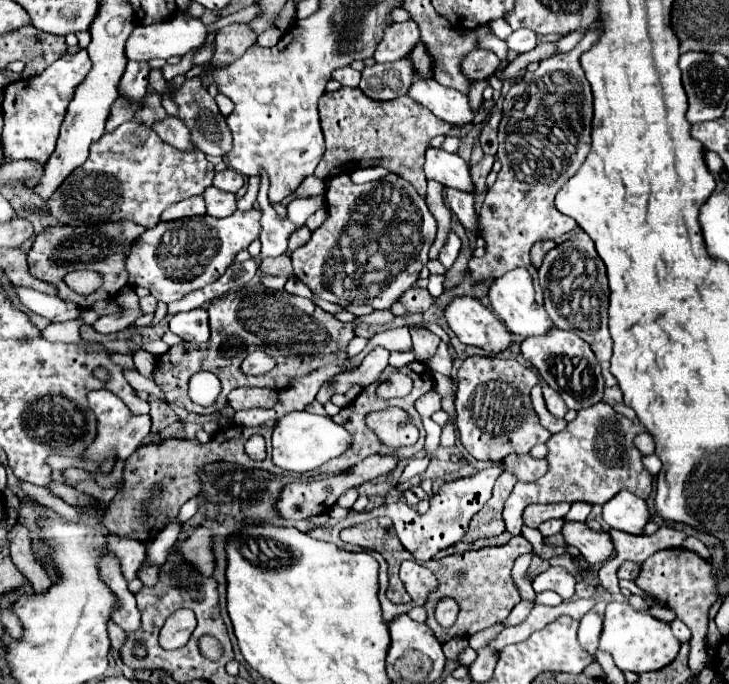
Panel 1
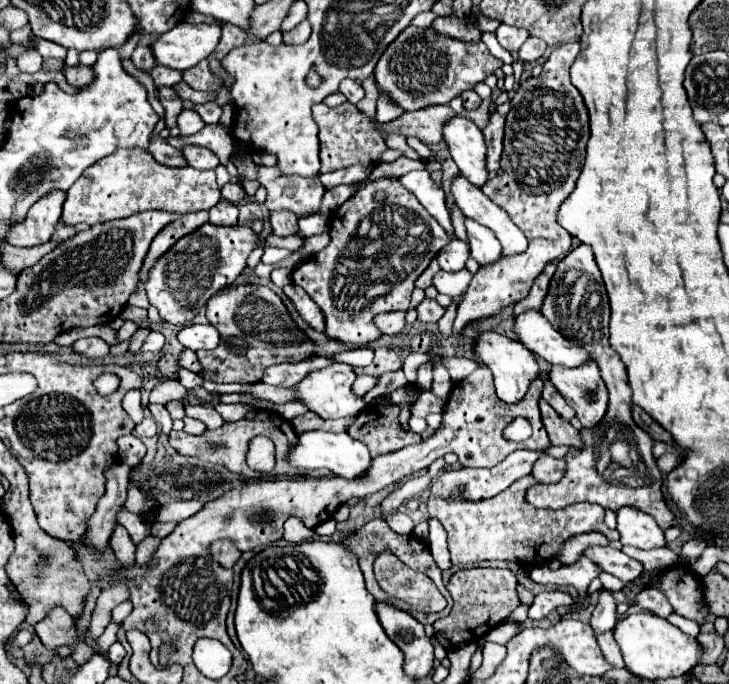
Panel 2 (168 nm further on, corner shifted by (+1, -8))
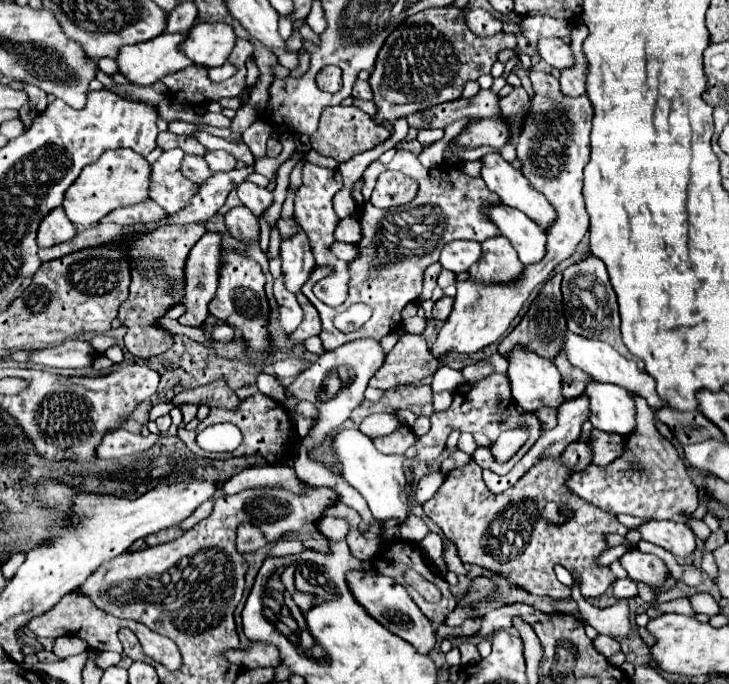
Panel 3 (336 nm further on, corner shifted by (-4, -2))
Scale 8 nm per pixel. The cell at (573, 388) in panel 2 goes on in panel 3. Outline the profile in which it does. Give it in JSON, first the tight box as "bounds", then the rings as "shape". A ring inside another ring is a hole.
{"bounds":[585,379,635,435],"shape":[[[595,379],[589,381],[585,389],[591,411],[589,421],[595,429],[619,435],[627,435],[633,431],[635,405],[627,389],[613,383],[601,383]]]}

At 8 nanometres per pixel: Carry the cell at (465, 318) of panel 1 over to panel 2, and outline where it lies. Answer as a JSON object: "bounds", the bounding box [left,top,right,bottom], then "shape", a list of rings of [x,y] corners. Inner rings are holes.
{"bounds":[474,331,542,403],"shape":[[[488,331],[478,335],[476,347],[474,347],[476,355],[480,357],[480,361],[490,367],[490,371],[494,373],[494,383],[496,383],[496,395],[498,399],[502,399],[504,403],[518,403],[520,399],[524,399],[526,391],[530,389],[530,383],[534,379],[540,379],[542,369],[536,361],[536,355],[532,351],[528,351],[522,343],[512,341],[500,333]]]}

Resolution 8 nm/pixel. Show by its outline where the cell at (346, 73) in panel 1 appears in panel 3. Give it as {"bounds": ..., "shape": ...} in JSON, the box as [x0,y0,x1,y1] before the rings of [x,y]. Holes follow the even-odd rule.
{"bounds":[353,79,373,99],"shape":[[[357,79],[357,81],[355,81],[355,85],[353,85],[353,97],[355,97],[355,99],[373,99],[371,85],[369,85],[367,81]]]}

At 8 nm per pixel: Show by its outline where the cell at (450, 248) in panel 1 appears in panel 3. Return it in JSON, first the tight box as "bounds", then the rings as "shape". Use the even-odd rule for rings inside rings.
{"bounds":[439,241,481,273],"shape":[[[451,241],[447,245],[447,249],[441,251],[439,263],[443,265],[443,269],[449,269],[453,273],[461,273],[461,271],[467,271],[479,257],[481,257],[479,243],[475,243],[475,241]]]}

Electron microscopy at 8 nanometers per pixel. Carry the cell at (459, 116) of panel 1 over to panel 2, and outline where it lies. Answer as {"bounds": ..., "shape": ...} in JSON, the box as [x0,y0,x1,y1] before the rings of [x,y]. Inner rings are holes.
{"bounds":[444,117,488,187],"shape":[[[454,117],[444,125],[444,141],[456,161],[460,175],[472,185],[484,187],[488,181],[486,143],[482,131],[466,117]]]}

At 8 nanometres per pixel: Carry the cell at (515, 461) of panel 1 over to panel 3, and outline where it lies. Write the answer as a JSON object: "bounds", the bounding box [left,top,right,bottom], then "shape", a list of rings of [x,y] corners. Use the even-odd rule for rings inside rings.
{"bounds":[561,441,591,471],"shape":[[[573,441],[561,453],[561,463],[567,465],[571,471],[581,471],[591,463],[591,449],[587,449],[585,441]]]}

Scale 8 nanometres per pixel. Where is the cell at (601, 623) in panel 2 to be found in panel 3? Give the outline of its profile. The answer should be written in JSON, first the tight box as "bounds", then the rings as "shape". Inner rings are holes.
{"bounds":[613,577,637,599],"shape":[[[627,577],[627,579],[619,579],[613,583],[613,597],[615,599],[623,599],[623,597],[635,597],[637,595],[637,585]]]}

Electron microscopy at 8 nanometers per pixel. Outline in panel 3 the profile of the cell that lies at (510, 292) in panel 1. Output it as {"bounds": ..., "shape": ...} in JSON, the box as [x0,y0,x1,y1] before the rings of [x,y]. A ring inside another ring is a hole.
{"bounds":[561,333,665,409],"shape":[[[565,333],[563,337],[563,345],[561,345],[561,353],[565,353],[567,361],[577,367],[577,369],[583,369],[585,373],[589,373],[593,379],[597,381],[607,381],[607,383],[615,383],[615,385],[621,385],[623,389],[627,391],[633,391],[641,397],[647,399],[647,403],[651,405],[651,409],[659,409],[665,405],[665,401],[661,401],[655,393],[655,383],[651,381],[651,377],[647,377],[645,371],[639,371],[635,361],[629,361],[625,357],[621,357],[611,345],[603,343],[603,341],[595,341],[595,339],[585,339],[581,335],[575,335],[575,333]]]}

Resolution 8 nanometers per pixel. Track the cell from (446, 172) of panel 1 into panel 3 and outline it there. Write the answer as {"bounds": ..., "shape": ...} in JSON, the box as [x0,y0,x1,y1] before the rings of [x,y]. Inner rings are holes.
{"bounds":[481,203,545,265],"shape":[[[505,203],[483,205],[481,211],[501,231],[501,235],[511,241],[521,263],[529,265],[543,257],[545,253],[543,229],[539,229],[539,225],[531,221],[525,213]]]}

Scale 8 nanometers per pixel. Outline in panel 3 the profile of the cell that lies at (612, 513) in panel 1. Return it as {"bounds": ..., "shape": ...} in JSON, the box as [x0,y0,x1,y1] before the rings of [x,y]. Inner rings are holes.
{"bounds":[635,521,695,557],"shape":[[[647,521],[635,527],[641,533],[643,541],[655,543],[675,557],[689,557],[695,551],[695,533],[685,523],[675,521]]]}

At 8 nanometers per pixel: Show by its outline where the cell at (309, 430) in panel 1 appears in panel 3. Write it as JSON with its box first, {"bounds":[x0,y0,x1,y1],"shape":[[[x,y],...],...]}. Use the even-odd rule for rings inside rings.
{"bounds":[331,429,409,523],"shape":[[[343,429],[339,431],[331,441],[331,453],[335,459],[335,465],[339,465],[343,479],[351,487],[355,487],[367,501],[371,513],[375,519],[399,519],[399,523],[409,515],[409,501],[405,495],[405,473],[403,473],[403,455],[385,455],[379,453],[373,445],[373,441],[361,433],[359,429]]]}

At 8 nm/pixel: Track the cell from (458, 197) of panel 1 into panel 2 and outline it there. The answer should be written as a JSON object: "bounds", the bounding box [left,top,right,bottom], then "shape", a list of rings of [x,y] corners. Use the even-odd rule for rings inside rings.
{"bounds":[466,219,502,265],"shape":[[[466,219],[466,229],[468,229],[470,255],[472,259],[478,261],[478,265],[496,263],[498,257],[502,257],[502,247],[488,227],[482,227],[480,223]]]}

